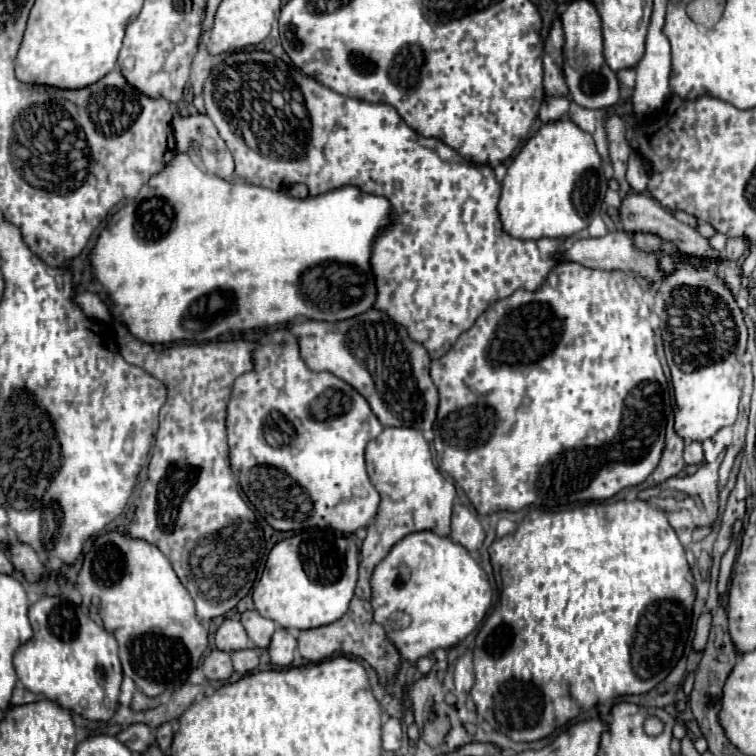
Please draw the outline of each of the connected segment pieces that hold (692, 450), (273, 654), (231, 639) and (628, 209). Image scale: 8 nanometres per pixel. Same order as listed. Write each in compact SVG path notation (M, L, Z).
M688 442L684 448L684 462L686 464L700 464L704 460L702 444L700 442Z
M276 628L274 632L274 640L270 642L268 654L272 658L272 664L276 666L290 666L294 660L294 652L296 652L296 634L286 630L286 628Z
M232 618L224 620L224 624L216 632L216 646L218 650L224 650L224 652L236 652L236 650L248 648L250 640L242 622Z
M628 194L624 200L622 200L622 206L620 206L620 220L622 220L622 228L630 234L636 234L636 232L644 232L644 234L656 234L660 236L662 240L674 244L680 252L686 252L686 254L694 254L694 256L720 256L720 252L712 250L708 246L708 240L702 238L692 226L686 226L682 222L678 222L672 212L668 208L662 208L654 198L646 196L646 194Z

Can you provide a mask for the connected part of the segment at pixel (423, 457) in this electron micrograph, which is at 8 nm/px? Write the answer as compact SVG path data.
M384 428L382 434L372 440L366 448L366 468L374 488L380 494L378 514L372 526L368 526L368 536L362 544L360 580L356 586L356 596L362 600L372 598L370 578L374 568L386 558L396 542L404 536L432 530L438 536L450 534L450 514L456 498L456 488L450 478L444 478L432 462L430 444L416 428Z

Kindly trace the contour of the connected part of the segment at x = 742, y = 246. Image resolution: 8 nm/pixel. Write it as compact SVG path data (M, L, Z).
M728 238L728 240L726 240L724 256L726 256L728 260L740 260L744 252L746 252L746 240L744 240L744 238Z

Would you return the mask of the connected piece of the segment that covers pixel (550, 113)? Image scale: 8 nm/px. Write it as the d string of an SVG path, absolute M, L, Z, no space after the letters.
M546 96L540 108L538 118L542 122L552 122L552 120L560 120L568 114L568 98L564 96Z

